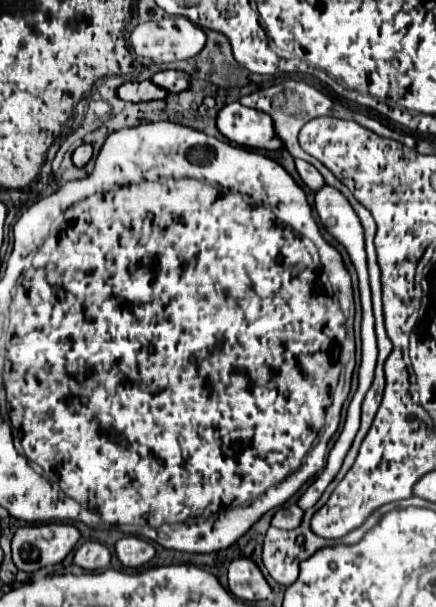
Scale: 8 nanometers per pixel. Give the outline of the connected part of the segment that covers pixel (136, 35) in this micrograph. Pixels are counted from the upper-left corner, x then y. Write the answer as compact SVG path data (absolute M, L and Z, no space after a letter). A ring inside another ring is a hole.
M165 18L165 20L159 20L159 22L139 24L131 34L131 46L133 46L137 56L149 58L155 64L175 62L175 60L189 60L189 58L197 56L203 50L205 32L199 26L195 26L193 22L189 22L187 18Z

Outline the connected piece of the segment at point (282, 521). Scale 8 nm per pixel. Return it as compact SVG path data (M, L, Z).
M289 504L289 506L283 506L275 512L271 526L283 528L283 530L293 530L301 524L301 518L303 518L303 510L297 504Z

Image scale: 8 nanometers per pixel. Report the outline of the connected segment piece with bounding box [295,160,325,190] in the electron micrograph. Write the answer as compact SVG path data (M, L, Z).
M295 160L295 166L297 166L297 172L299 172L299 176L301 176L301 180L305 182L307 188L319 190L325 184L323 176L319 174L319 170L313 164L309 164L305 160Z

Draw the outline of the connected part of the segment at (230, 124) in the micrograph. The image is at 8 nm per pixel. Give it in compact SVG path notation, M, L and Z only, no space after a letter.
M231 102L219 110L217 128L239 146L263 150L279 150L283 146L279 138L275 138L271 118L259 110L243 108L239 102Z

